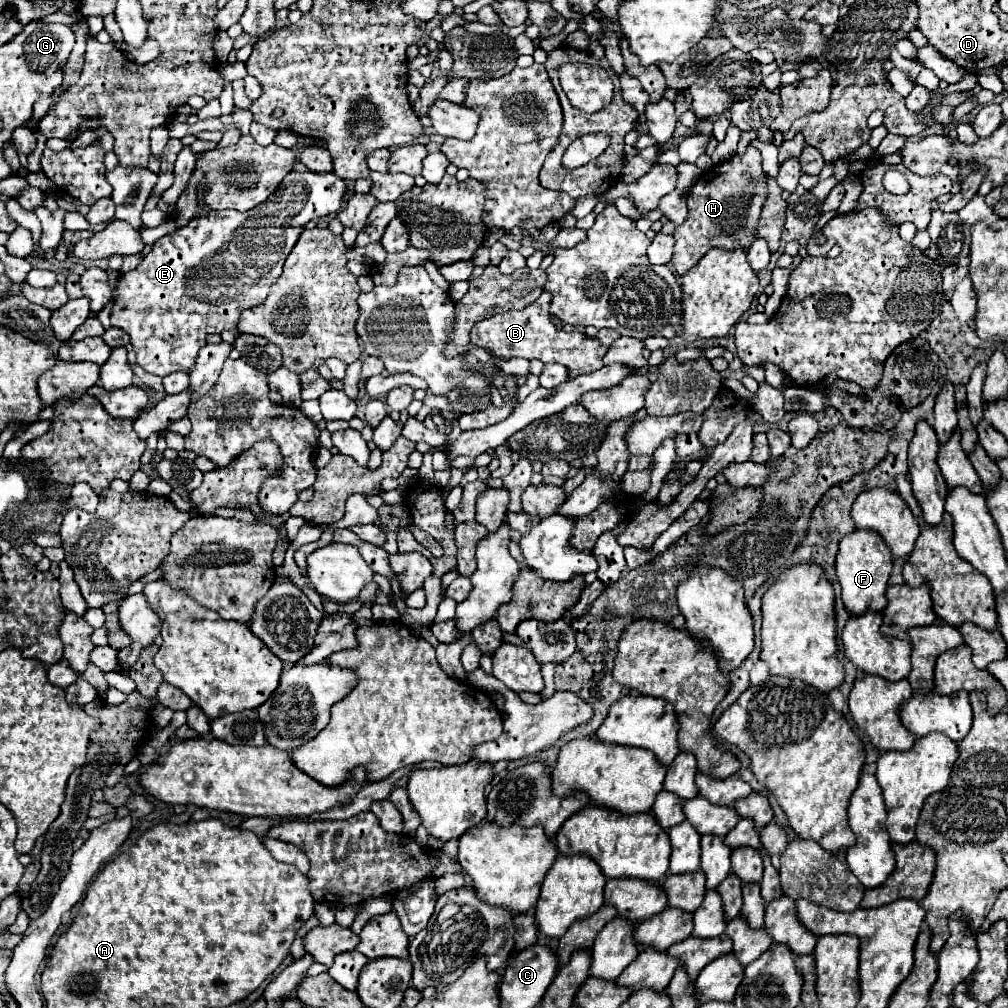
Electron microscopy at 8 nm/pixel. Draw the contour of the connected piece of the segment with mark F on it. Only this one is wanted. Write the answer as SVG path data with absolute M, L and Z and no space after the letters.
M853 530L839 542L839 554L837 554L837 578L841 584L841 598L845 602L845 608L851 614L863 614L867 610L881 612L887 606L885 590L887 580L893 568L893 560L889 554L889 546L885 546L885 540L877 536L873 530Z

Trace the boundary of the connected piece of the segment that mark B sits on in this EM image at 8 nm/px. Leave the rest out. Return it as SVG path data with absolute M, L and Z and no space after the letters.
M547 290L529 306L523 310L509 310L505 314L497 314L491 318L485 318L477 322L471 330L471 342L475 346L491 350L499 358L537 358L541 362L559 362L567 366L569 378L581 376L581 374L591 374L599 368L603 368L603 356L607 354L607 346L603 346L597 338L589 338L587 334L579 332L561 332L555 328L551 322L549 311L551 296Z

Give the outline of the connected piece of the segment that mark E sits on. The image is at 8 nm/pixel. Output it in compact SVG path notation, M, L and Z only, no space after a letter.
M289 172L281 186L259 206L249 212L223 210L209 212L195 218L185 230L175 230L159 238L153 250L143 258L139 268L121 274L115 300L111 306L111 326L129 334L131 346L137 354L137 364L157 376L173 372L191 372L197 352L207 344L207 334L231 330L235 332L237 318L245 308L253 308L265 302L269 288L281 276L281 268L299 240L309 220L335 216L343 206L345 182L337 174L313 174L313 172Z

